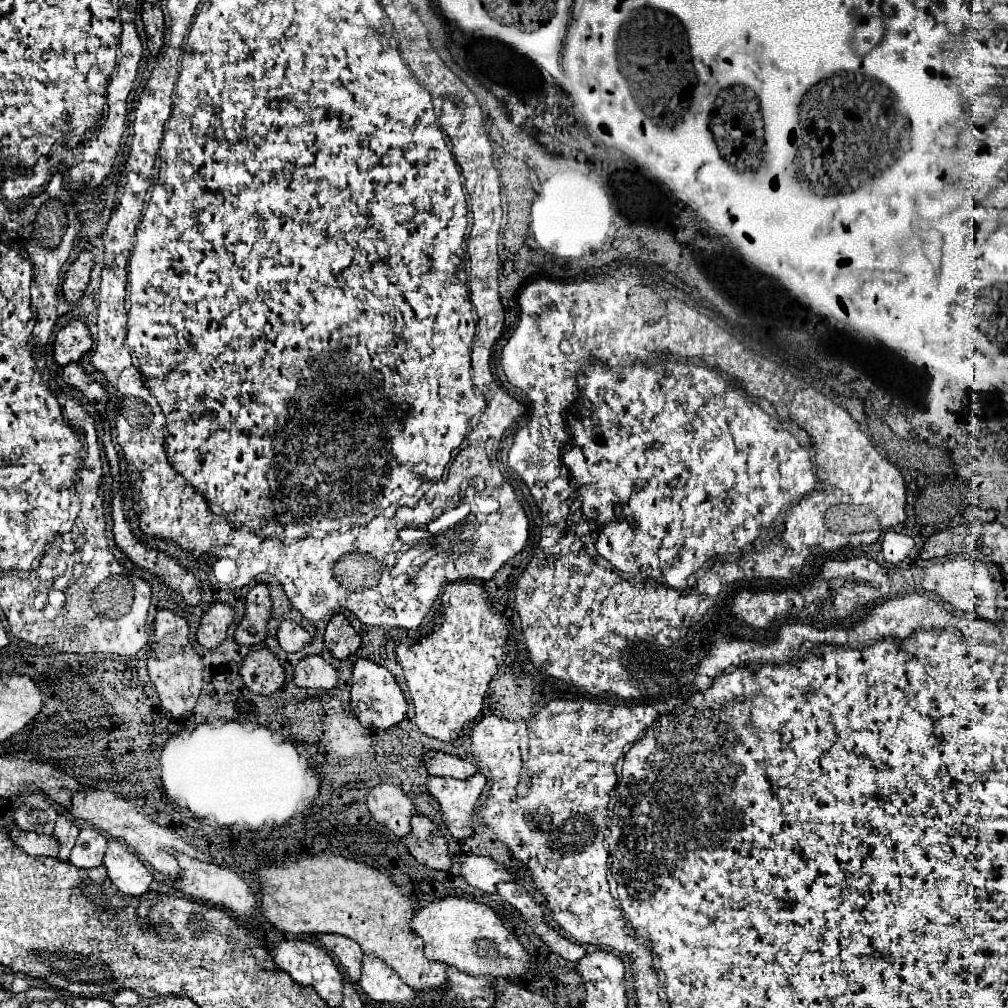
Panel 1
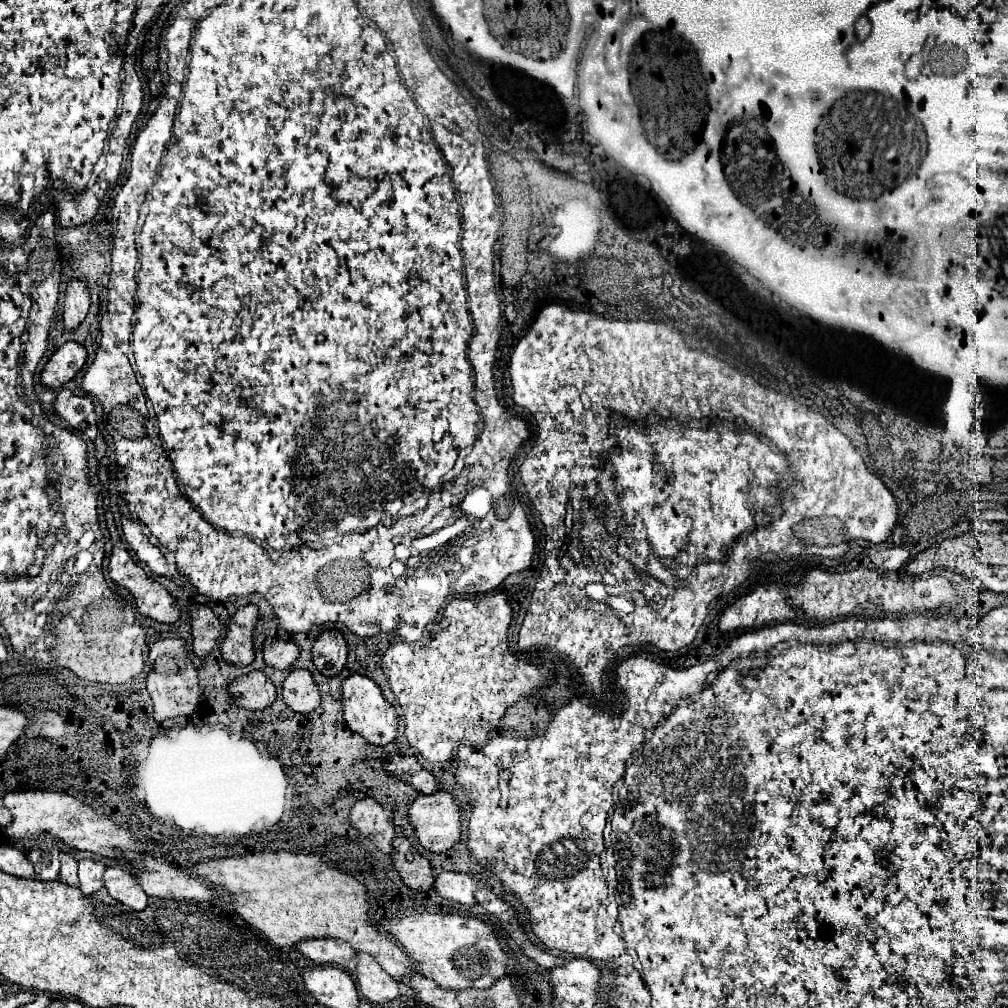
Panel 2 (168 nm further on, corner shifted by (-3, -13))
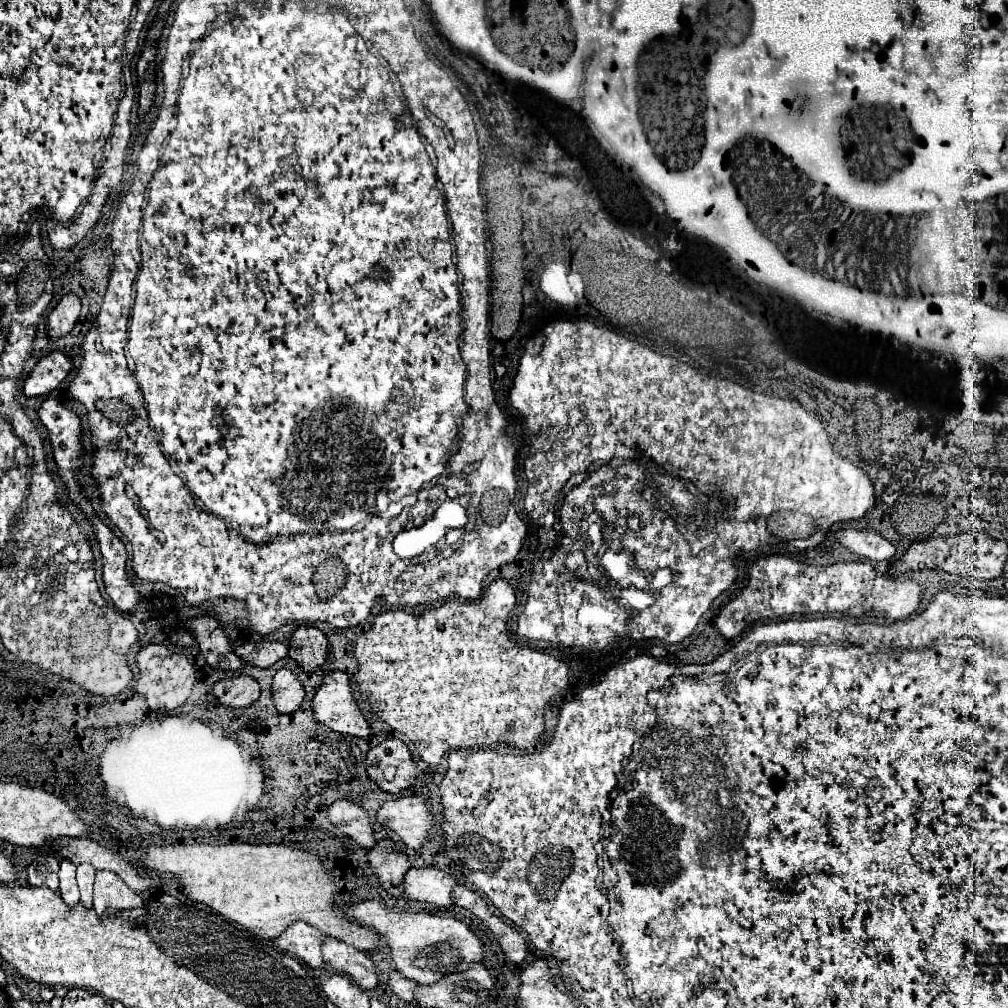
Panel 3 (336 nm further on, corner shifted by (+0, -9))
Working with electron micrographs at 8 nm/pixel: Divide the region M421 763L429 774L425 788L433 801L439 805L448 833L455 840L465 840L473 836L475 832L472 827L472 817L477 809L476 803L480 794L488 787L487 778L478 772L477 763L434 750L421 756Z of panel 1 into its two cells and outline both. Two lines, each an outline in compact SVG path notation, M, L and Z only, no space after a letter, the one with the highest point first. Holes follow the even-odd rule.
M434 750L421 756L421 763L429 776L455 777L458 780L468 779L479 770L477 763L471 762L471 760L453 757Z
M479 772L462 780L455 777L428 777L425 788L439 805L442 820L455 840L465 840L475 833L472 817L475 815L480 794L488 787L486 779Z

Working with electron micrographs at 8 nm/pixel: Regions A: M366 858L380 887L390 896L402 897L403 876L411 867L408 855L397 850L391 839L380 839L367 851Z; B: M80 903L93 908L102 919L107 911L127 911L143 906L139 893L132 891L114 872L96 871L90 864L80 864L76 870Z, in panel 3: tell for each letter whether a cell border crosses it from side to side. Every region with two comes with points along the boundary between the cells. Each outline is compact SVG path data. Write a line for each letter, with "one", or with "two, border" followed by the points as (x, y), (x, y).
A: one
B: two, border (97, 871), (92, 884), (93, 907)

